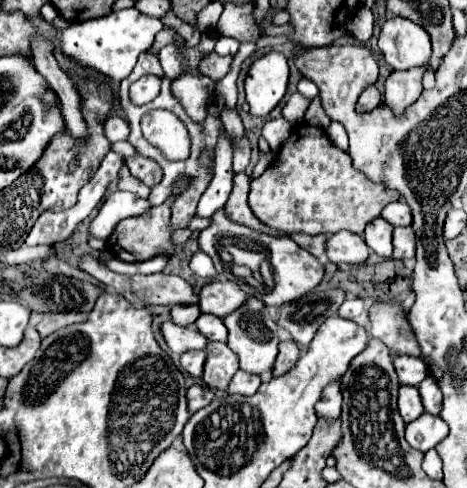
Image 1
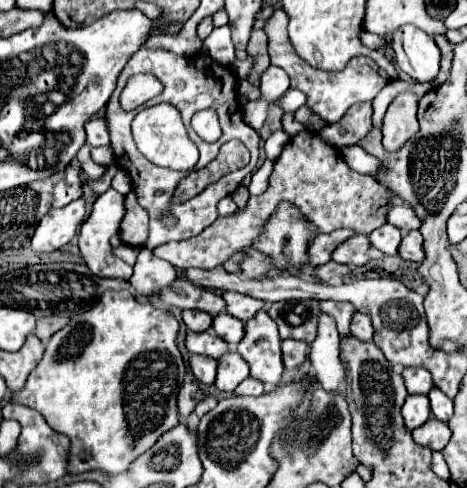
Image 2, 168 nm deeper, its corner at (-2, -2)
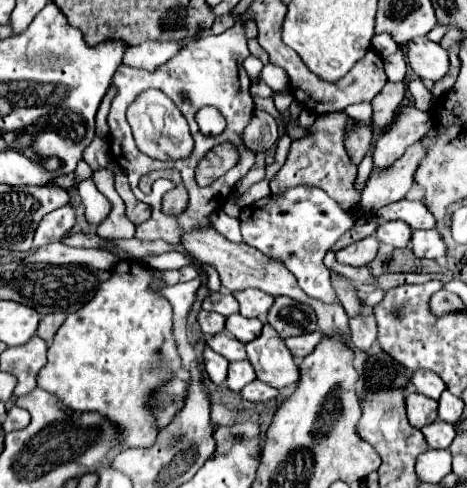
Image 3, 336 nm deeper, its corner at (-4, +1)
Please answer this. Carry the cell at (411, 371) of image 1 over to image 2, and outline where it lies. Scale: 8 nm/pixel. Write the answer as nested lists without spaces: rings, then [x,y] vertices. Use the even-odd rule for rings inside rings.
[[[404,368],[402,372],[408,394],[428,394],[434,388],[430,372],[424,368]]]

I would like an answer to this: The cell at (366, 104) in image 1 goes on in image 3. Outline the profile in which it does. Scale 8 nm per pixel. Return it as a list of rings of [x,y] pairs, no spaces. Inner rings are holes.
[[[358,123],[356,127],[352,127],[352,131],[348,131],[346,149],[354,165],[360,165],[360,161],[366,157],[370,147],[372,147],[372,131],[366,123]]]

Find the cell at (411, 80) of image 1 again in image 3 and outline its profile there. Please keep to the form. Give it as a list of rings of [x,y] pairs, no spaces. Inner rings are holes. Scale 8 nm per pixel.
[[[402,107],[390,131],[384,133],[374,145],[374,153],[372,153],[374,171],[388,169],[394,161],[398,161],[404,155],[408,145],[422,139],[432,125],[434,121],[428,113],[416,107]]]

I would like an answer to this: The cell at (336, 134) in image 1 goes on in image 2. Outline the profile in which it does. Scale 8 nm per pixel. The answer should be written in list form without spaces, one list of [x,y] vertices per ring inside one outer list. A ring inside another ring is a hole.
[[[346,146],[344,150],[340,150],[342,158],[356,170],[356,172],[364,172],[364,174],[376,174],[378,170],[378,160],[374,156],[370,156],[368,152],[364,152],[360,146]]]

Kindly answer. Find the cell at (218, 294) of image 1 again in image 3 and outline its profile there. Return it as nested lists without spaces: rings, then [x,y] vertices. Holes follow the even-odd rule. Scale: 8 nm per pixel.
[[[244,289],[234,293],[236,301],[240,303],[240,315],[244,317],[262,317],[268,313],[268,309],[274,303],[274,297],[264,293],[264,291],[256,291],[256,289]]]

